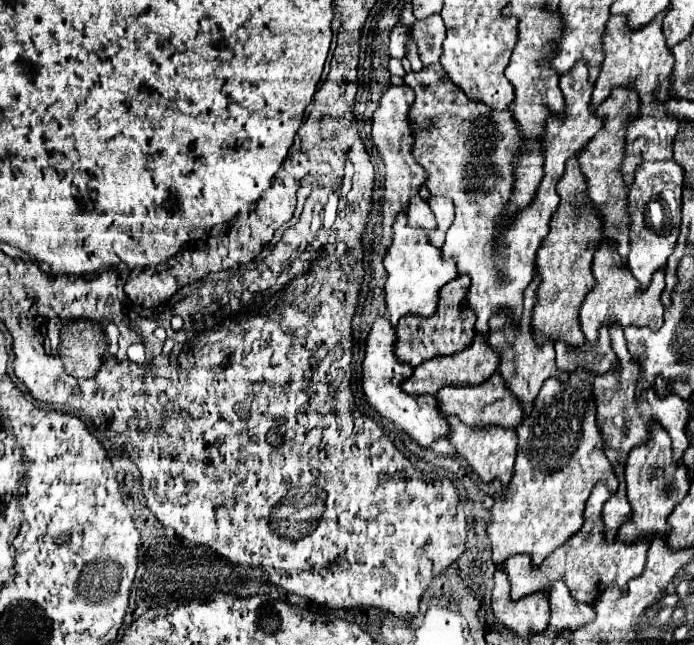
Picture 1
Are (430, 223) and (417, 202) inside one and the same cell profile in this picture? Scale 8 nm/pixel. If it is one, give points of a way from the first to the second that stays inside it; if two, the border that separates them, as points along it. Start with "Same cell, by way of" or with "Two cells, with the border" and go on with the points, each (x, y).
Same cell, by way of (419, 214)

